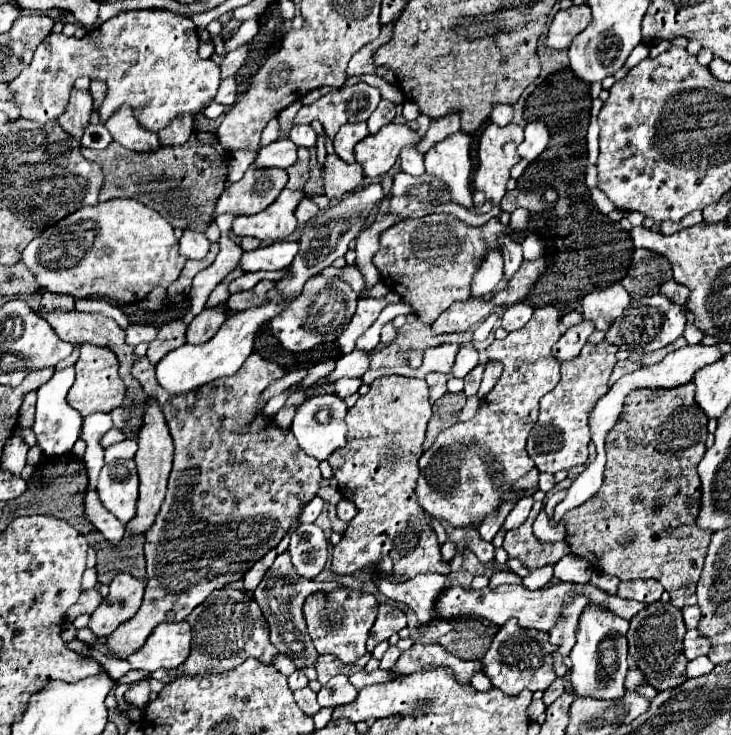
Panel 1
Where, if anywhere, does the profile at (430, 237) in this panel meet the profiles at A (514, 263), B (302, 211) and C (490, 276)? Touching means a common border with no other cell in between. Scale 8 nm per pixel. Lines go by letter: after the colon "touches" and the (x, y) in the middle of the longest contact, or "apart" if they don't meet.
A: touches (500, 243)
B: apart
C: touches (479, 266)

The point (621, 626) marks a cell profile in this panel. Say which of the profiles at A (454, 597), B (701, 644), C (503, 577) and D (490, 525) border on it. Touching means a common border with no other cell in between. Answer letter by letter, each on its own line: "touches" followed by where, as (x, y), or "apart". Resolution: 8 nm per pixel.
A: touches (610, 611)
B: apart
C: apart
D: apart

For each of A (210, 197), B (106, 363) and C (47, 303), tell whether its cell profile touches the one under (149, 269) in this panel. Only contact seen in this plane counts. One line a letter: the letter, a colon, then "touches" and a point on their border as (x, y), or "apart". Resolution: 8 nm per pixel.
A: touches (143, 205)
B: apart
C: touches (59, 293)

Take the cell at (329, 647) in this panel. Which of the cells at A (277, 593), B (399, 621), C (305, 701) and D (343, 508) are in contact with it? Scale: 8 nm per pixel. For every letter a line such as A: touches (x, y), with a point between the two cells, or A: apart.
A: touches (306, 624)
B: touches (371, 627)
C: apart
D: apart

